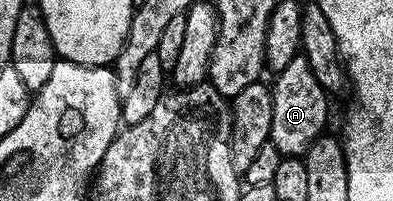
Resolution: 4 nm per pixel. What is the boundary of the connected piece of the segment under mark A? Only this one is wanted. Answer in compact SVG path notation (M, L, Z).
M301 53L292 57L292 61L288 61L288 65L284 65L284 69L273 78L272 129L268 142L283 157L305 156L306 150L327 130L326 118L330 115L331 100L312 74L312 65L308 65L306 56Z

